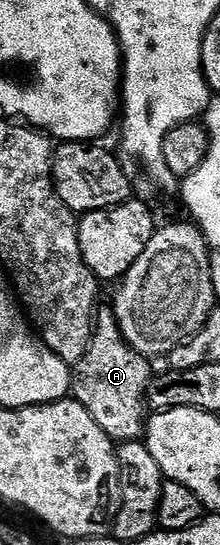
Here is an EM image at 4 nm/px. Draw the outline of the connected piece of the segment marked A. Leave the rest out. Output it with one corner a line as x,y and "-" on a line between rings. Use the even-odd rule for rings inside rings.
100,309
95,316
95,325
91,335
91,343
87,346
85,356
74,363
71,375
70,397
99,427
111,437
111,441
138,442
145,434
145,419
149,414
146,403
147,388
153,377
152,359
144,354
138,354
127,345
123,334
119,331
119,321
114,309

